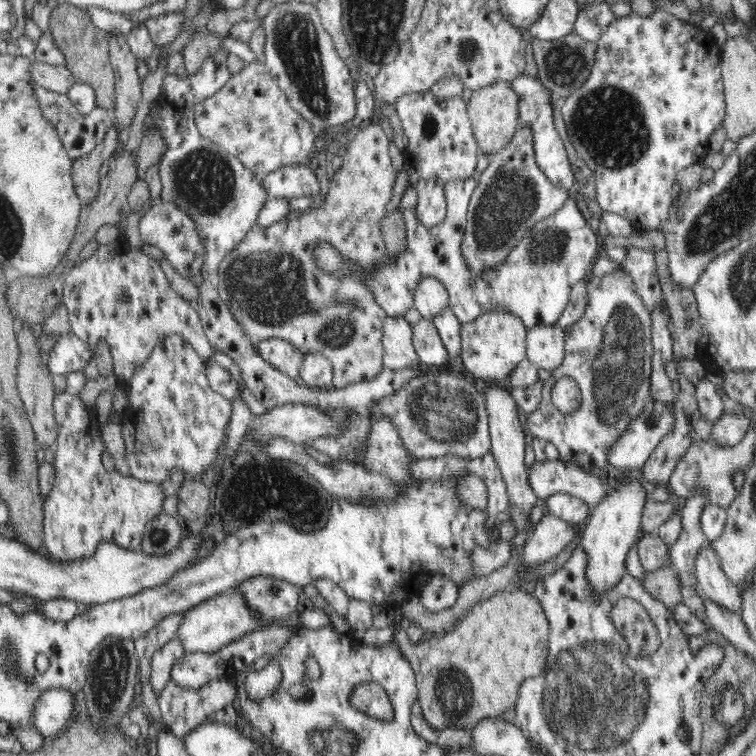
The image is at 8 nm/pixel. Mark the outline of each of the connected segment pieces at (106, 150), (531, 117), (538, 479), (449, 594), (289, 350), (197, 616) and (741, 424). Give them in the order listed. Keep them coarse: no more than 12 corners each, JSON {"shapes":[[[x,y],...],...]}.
{"shapes":[[[115,125],[87,156],[74,159],[72,182],[83,203],[98,194],[100,168],[123,139]],[[518,76],[519,128],[531,128],[535,159],[556,186],[575,178],[554,125],[551,90]],[[560,458],[534,461],[527,475],[541,501],[564,493],[593,509],[608,482]],[[436,575],[418,594],[431,612],[458,600],[458,585]],[[279,338],[255,340],[266,362],[297,380],[306,351]],[[234,587],[184,613],[186,653],[218,652],[274,625]],[[722,413],[711,442],[738,445],[750,429],[750,418]]]}

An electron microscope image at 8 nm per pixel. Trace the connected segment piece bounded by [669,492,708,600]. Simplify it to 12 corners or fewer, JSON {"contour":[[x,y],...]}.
{"contour":[[694,492],[684,507],[680,538],[669,546],[682,598],[698,588],[696,556],[708,540],[700,518],[707,494]]}

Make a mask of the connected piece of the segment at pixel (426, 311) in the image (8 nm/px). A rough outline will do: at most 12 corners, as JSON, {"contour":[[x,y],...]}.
{"contour":[[424,278],[413,296],[422,319],[432,320],[449,306],[445,287]]}

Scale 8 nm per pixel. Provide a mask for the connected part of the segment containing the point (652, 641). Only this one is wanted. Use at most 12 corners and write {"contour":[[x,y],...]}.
{"contour":[[618,599],[609,617],[632,655],[662,640],[637,600]]}

